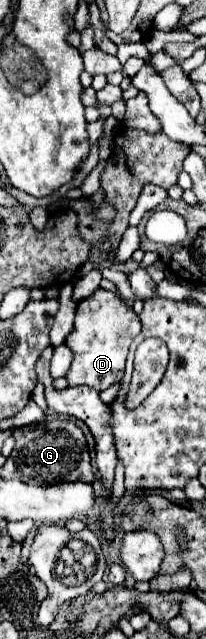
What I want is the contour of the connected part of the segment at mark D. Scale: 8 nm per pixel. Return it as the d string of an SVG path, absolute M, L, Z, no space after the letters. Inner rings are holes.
M96 289L94 295L78 303L74 327L66 337L66 345L74 353L70 371L66 373L68 385L88 385L96 391L104 391L114 383L120 383L124 377L124 363L130 349L132 339L140 333L140 319L134 309L116 297L112 291Z

